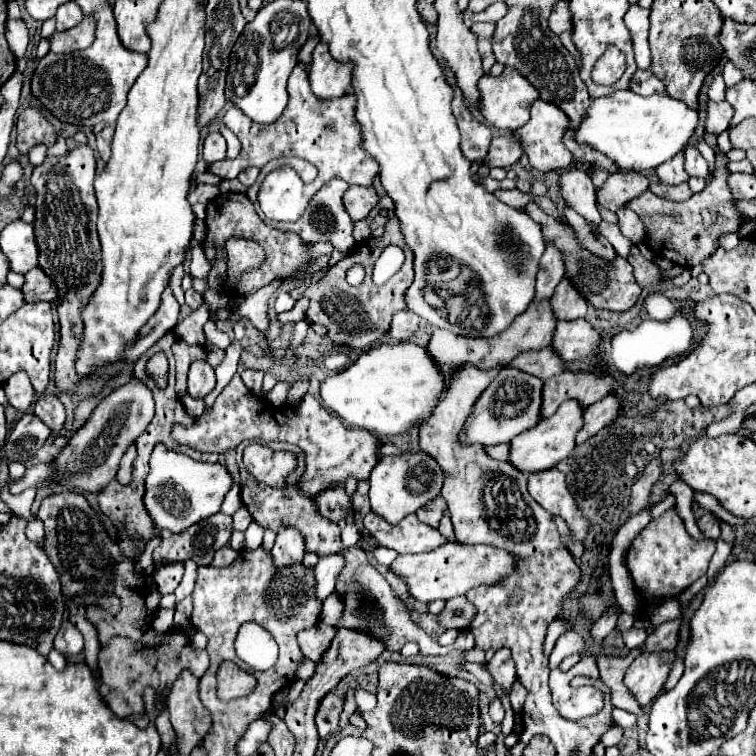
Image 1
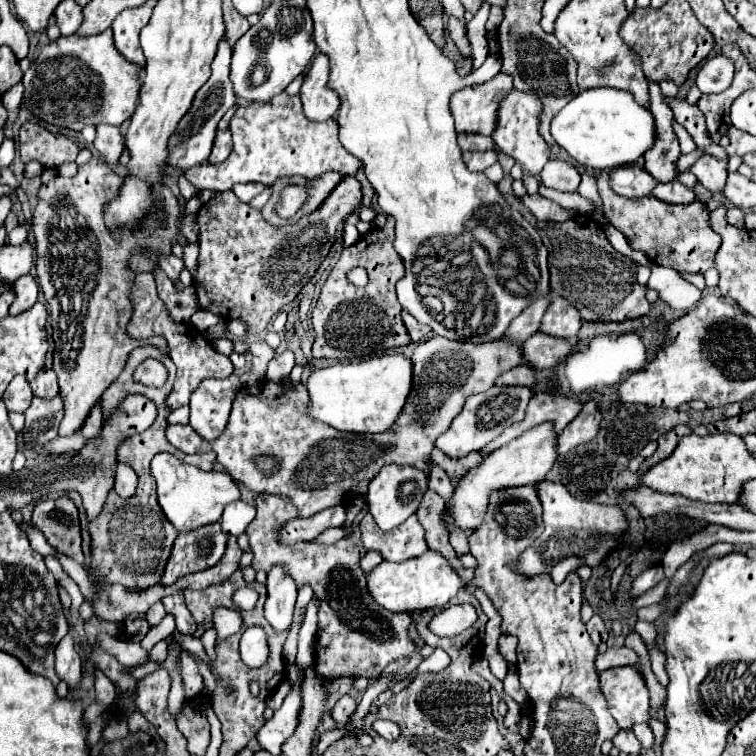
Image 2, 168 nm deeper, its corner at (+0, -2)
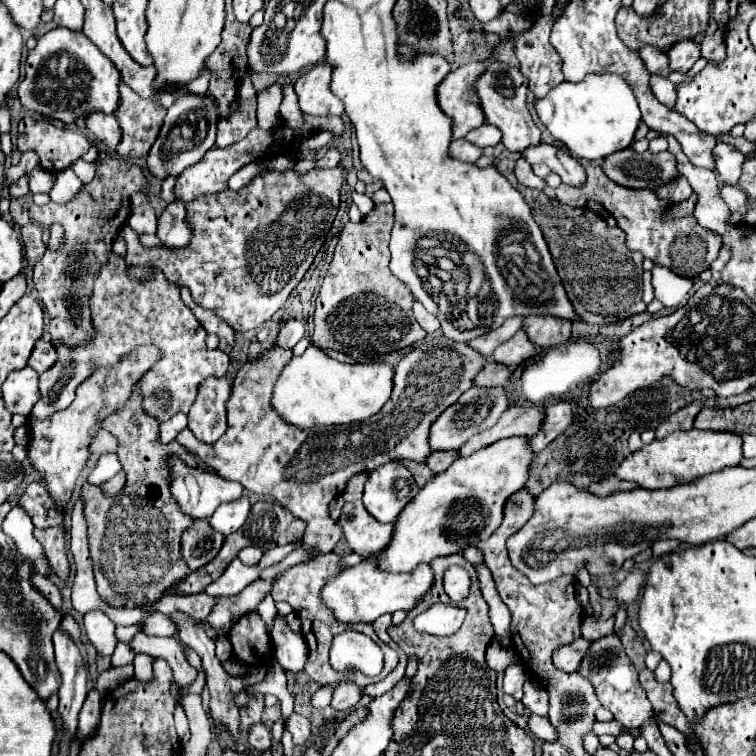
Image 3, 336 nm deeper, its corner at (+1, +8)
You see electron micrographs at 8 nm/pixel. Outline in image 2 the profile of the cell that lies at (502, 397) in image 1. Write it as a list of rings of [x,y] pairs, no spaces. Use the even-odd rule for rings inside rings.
[[[496,385],[490,387],[490,391],[470,395],[462,411],[450,423],[448,431],[436,439],[436,447],[454,459],[466,457],[470,451],[482,449],[486,443],[496,439],[506,427],[524,419],[524,411],[530,397],[532,393],[528,387],[496,387]]]

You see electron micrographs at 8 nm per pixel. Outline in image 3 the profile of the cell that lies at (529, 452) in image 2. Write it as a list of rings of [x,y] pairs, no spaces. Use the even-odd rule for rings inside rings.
[[[529,437],[499,439],[469,457],[459,457],[447,471],[437,473],[401,511],[393,541],[375,559],[379,567],[393,573],[407,573],[423,561],[461,553],[467,545],[487,539],[501,523],[501,507],[507,497],[525,487],[533,457],[535,451],[529,445]]]

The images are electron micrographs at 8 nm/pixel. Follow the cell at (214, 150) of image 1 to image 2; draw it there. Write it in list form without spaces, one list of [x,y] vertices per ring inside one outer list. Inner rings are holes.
[[[224,129],[224,131],[218,131],[216,135],[216,141],[214,141],[214,149],[210,153],[210,163],[222,163],[230,151],[232,151],[234,143],[232,143],[232,135],[230,135],[230,129]]]

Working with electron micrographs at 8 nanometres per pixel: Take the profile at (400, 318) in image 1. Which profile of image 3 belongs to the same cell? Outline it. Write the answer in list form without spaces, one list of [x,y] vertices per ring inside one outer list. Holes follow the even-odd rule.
[[[413,303],[413,315],[415,315],[415,319],[417,319],[417,323],[427,331],[427,333],[433,333],[433,331],[437,331],[439,329],[439,319],[435,317],[435,315],[431,315],[431,313],[427,313],[425,311],[425,307],[421,305],[421,303]]]

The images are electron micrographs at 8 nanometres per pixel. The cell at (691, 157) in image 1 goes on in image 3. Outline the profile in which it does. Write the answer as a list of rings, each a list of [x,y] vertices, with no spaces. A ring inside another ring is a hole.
[[[719,143],[713,149],[713,161],[715,161],[715,171],[717,171],[719,179],[725,185],[735,185],[737,177],[741,175],[741,165],[745,161],[745,155],[725,143]]]

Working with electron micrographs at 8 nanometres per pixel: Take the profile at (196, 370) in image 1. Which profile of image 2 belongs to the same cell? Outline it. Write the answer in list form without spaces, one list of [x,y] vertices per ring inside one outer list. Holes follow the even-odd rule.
[[[236,375],[228,379],[206,379],[190,397],[190,425],[206,441],[222,435],[232,401],[242,387]]]

